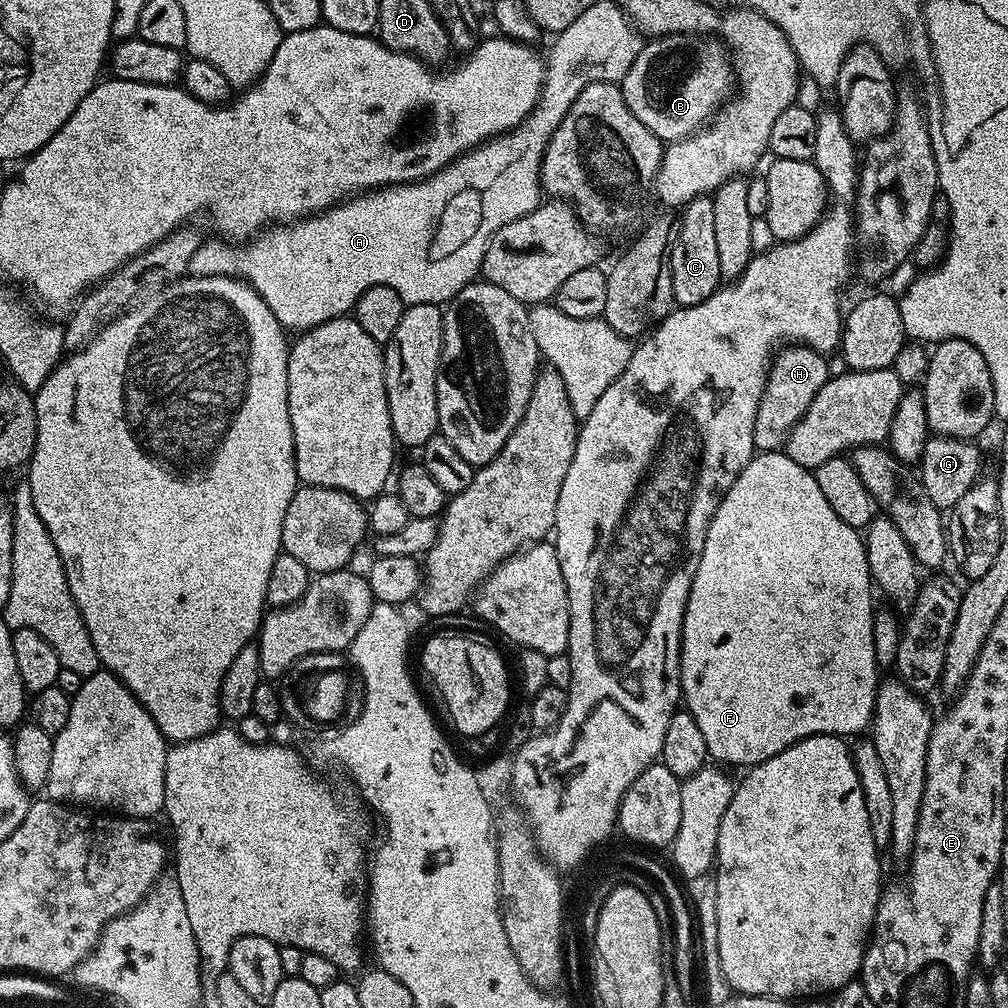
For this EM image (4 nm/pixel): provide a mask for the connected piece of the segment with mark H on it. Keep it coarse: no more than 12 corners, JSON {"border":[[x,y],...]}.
{"border":[[784,346],[754,418],[757,453],[783,449],[830,378],[821,353]]}

